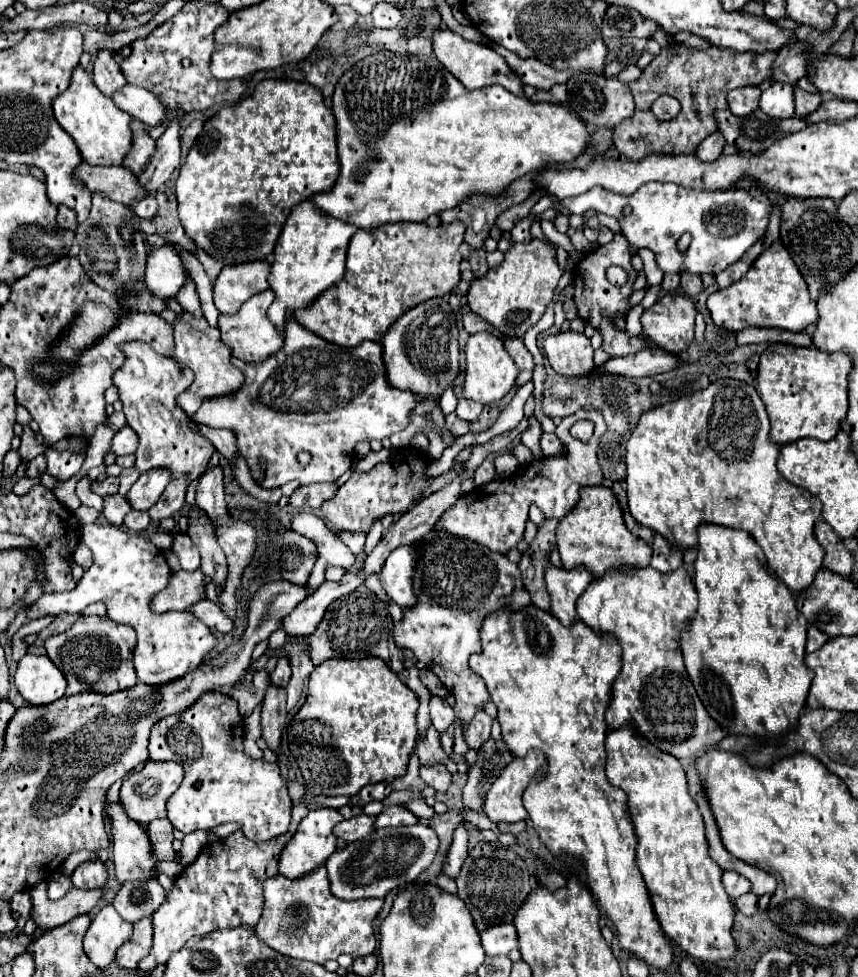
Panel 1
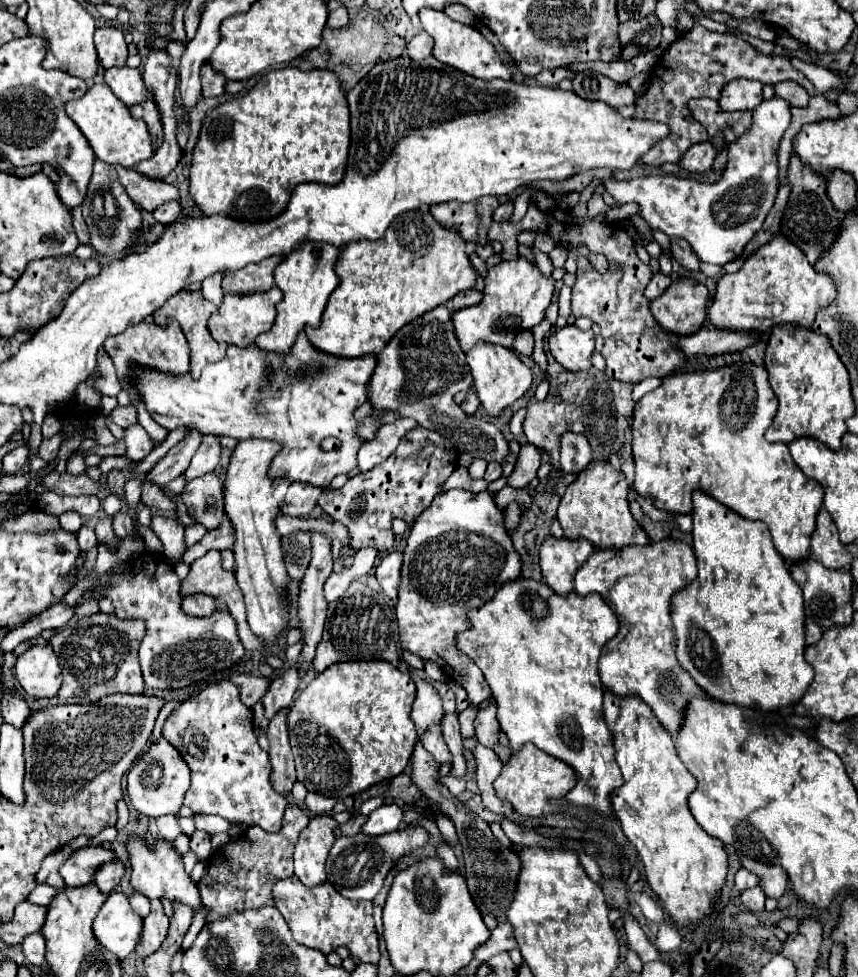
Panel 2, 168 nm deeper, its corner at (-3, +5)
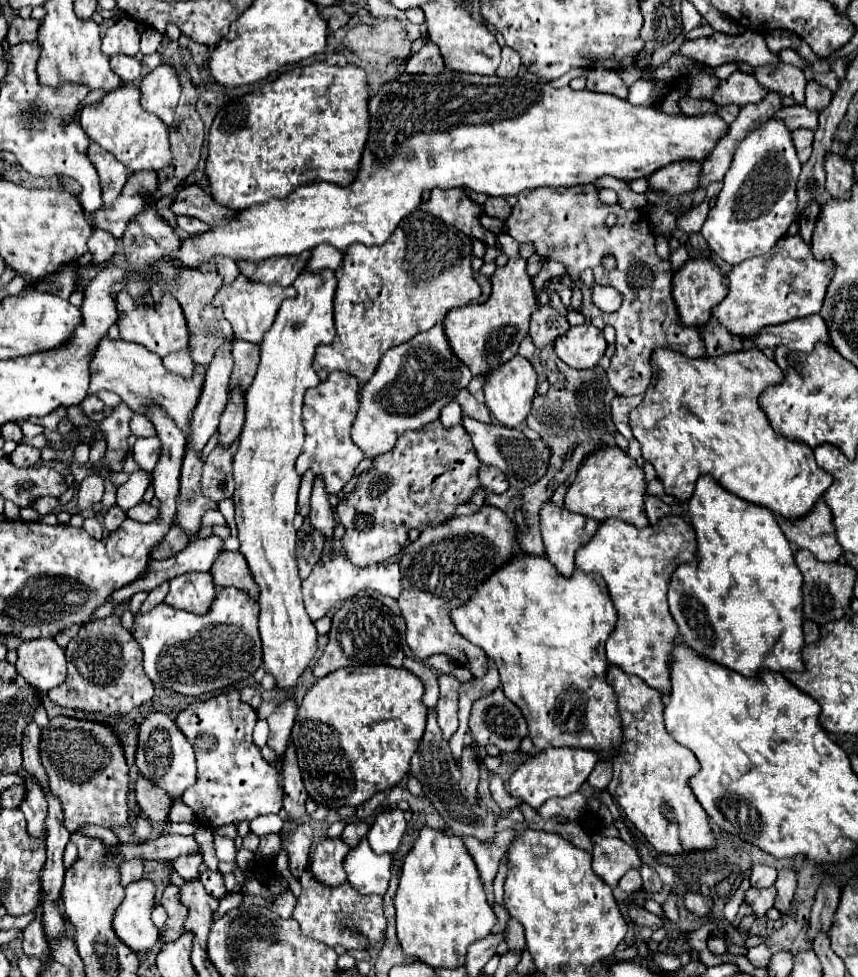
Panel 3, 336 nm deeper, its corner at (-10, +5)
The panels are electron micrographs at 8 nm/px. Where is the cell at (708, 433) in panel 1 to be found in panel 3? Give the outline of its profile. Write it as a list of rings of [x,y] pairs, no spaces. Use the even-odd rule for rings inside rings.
[[[655,348],[651,364],[655,366],[657,374],[653,392],[647,390],[643,402],[631,410],[629,424],[633,436],[641,442],[643,458],[655,466],[667,494],[679,500],[689,500],[697,478],[701,474],[711,474],[723,488],[737,494],[739,498],[765,506],[779,516],[799,518],[807,514],[807,510],[811,510],[815,504],[815,498],[819,498],[827,486],[831,486],[833,478],[829,472],[817,466],[811,446],[777,434],[767,414],[761,410],[757,402],[759,394],[783,378],[779,366],[761,350],[753,348],[699,360],[687,358],[669,348]]]

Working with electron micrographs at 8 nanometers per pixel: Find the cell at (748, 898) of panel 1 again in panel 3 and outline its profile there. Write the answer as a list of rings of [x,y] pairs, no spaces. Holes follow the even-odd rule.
[[[749,888],[747,890],[747,900],[755,912],[757,918],[763,918],[769,908],[773,908],[775,902],[775,888]]]

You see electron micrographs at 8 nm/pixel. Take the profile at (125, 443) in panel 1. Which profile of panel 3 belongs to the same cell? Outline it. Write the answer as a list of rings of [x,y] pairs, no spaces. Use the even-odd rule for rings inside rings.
[[[137,438],[133,456],[145,472],[151,472],[159,460],[159,438]]]

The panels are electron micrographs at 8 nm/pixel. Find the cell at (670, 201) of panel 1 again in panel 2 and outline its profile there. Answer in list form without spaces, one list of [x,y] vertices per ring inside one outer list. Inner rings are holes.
[[[780,96],[762,100],[754,110],[752,130],[728,148],[726,170],[714,184],[702,184],[702,188],[696,188],[696,180],[692,178],[666,174],[634,180],[616,180],[610,176],[602,180],[602,186],[616,204],[636,202],[640,206],[638,216],[650,226],[650,230],[660,230],[668,238],[684,238],[702,262],[724,266],[740,256],[742,248],[762,228],[764,218],[774,204],[778,192],[776,148],[790,120],[792,114],[788,100]]]

